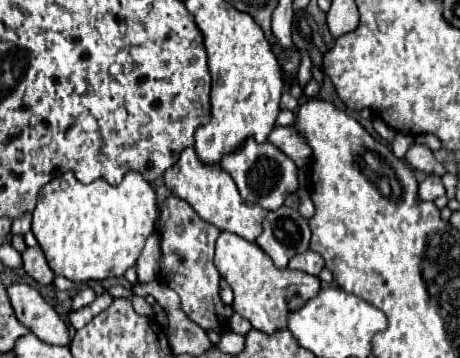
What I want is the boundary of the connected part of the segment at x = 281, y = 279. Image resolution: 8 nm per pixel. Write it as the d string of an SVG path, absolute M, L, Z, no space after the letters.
M222 231L216 241L216 269L222 279L234 291L234 311L248 319L254 329L264 333L274 333L276 329L286 329L286 315L290 309L302 307L310 297L320 291L320 279L302 271L276 269L270 257L256 245L234 233Z

